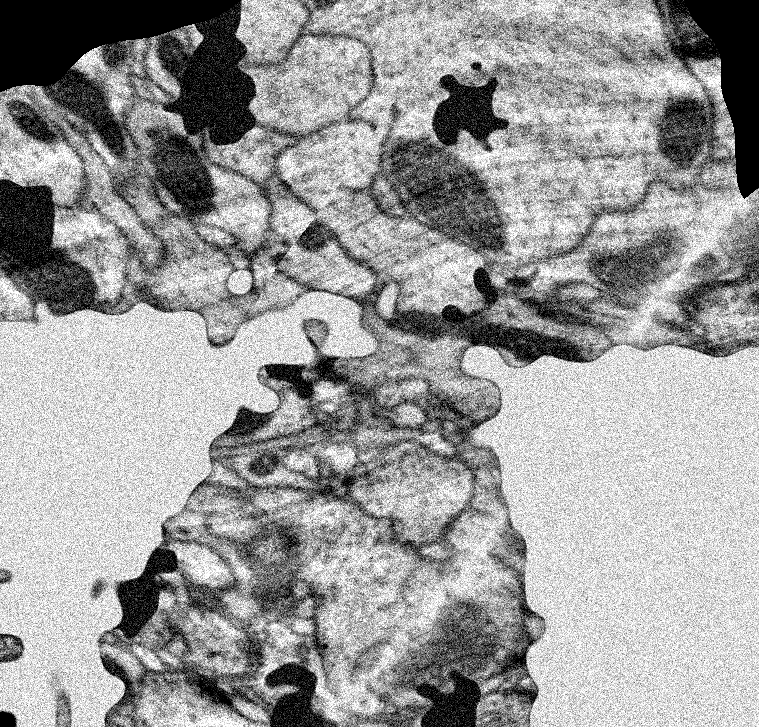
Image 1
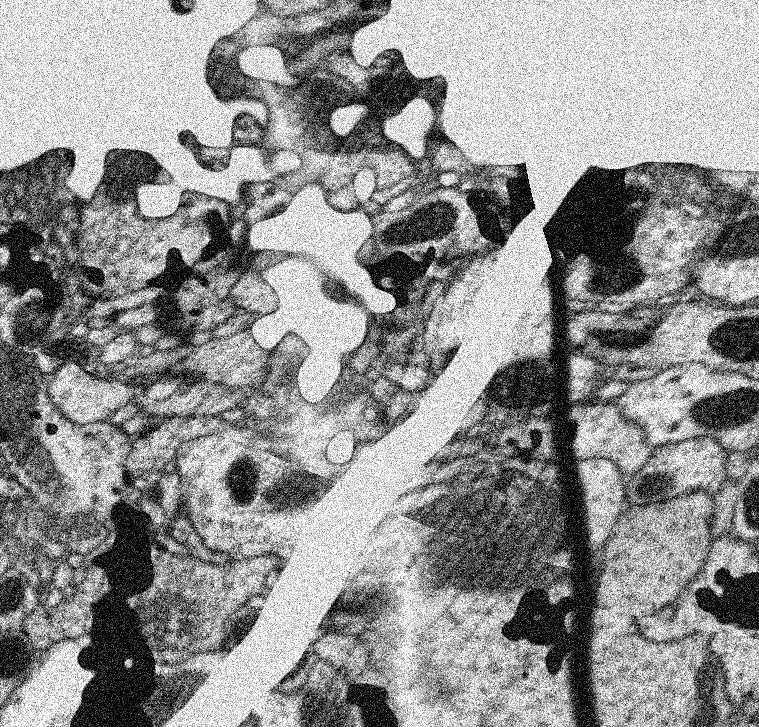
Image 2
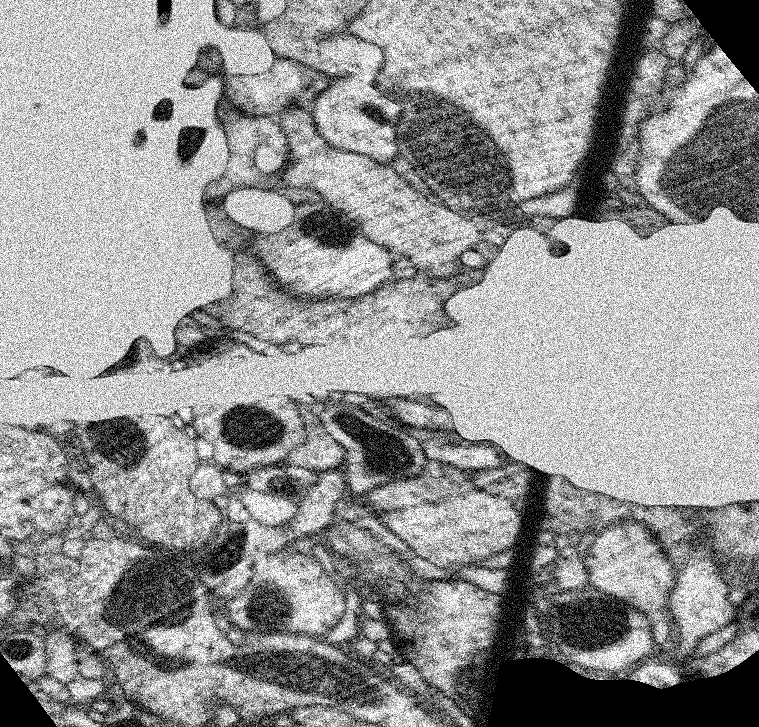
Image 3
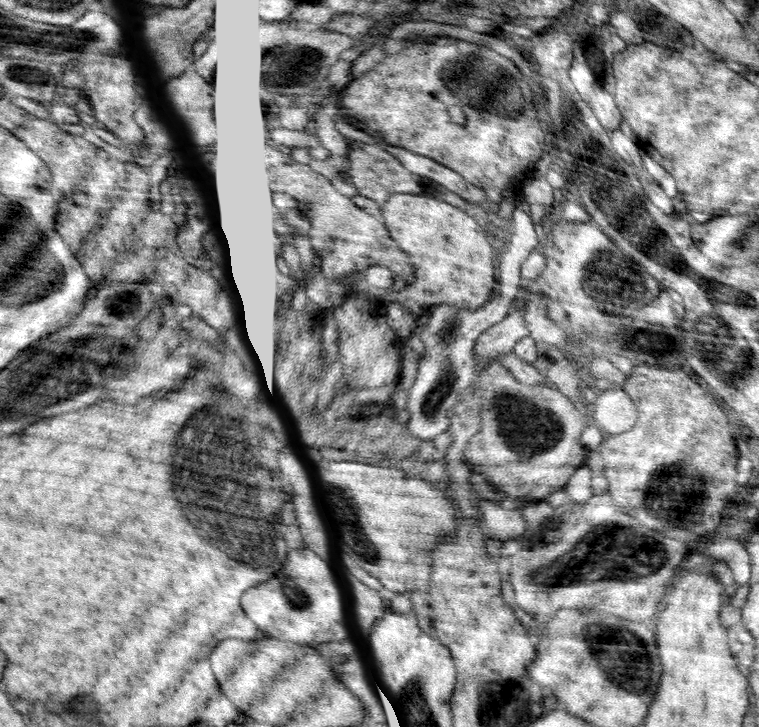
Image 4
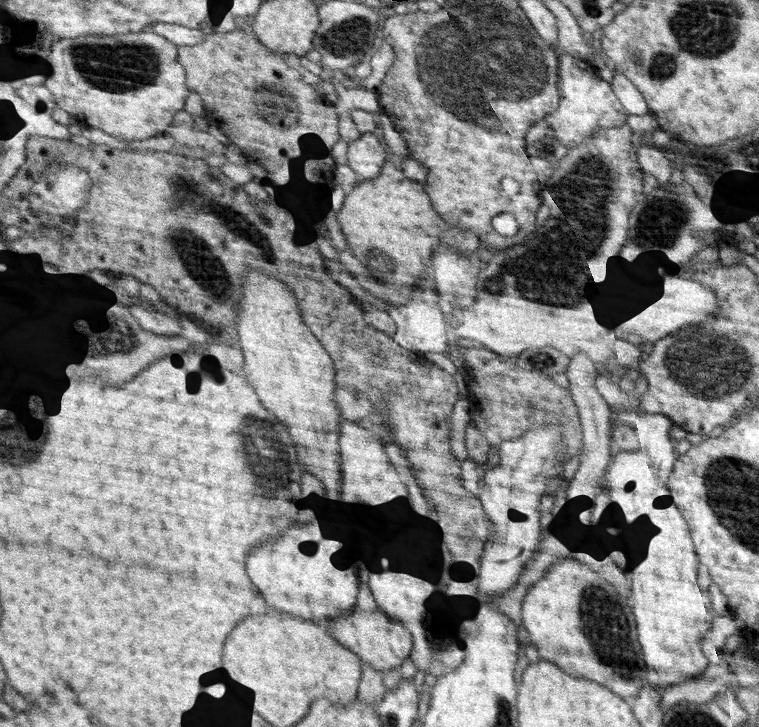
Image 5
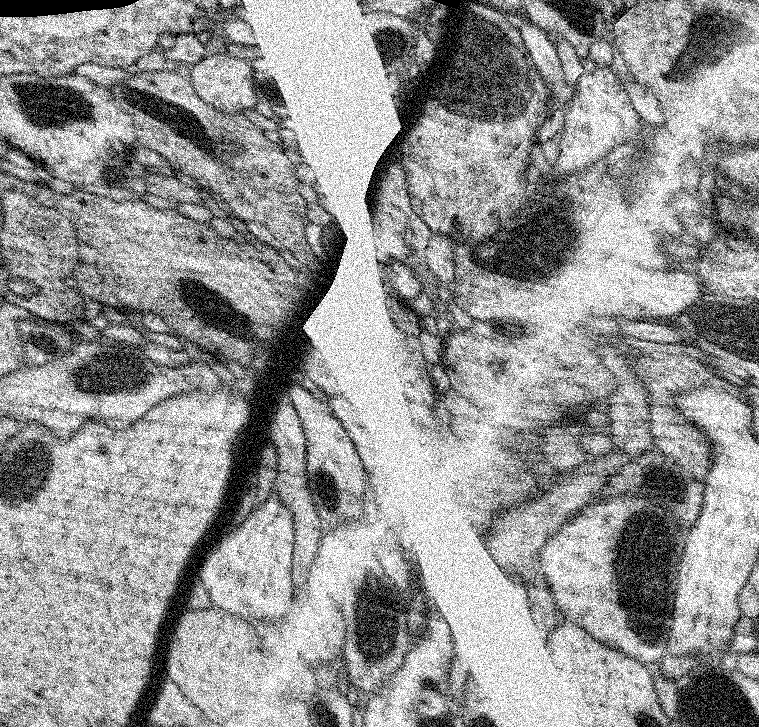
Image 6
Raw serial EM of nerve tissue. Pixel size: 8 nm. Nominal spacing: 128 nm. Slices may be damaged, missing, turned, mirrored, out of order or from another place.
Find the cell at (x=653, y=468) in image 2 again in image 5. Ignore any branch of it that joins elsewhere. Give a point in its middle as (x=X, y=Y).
(x=386, y=644)

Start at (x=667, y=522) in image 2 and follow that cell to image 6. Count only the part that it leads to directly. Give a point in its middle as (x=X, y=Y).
(x=217, y=662)

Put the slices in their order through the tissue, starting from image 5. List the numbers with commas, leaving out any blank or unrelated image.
5, 6, 1, 3, 4, 2

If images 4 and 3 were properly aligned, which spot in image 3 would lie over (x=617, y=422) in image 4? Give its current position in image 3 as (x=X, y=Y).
(x=197, y=470)

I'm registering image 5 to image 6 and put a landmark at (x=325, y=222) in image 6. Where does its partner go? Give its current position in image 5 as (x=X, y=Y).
(x=353, y=193)

